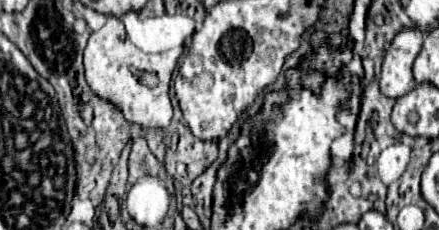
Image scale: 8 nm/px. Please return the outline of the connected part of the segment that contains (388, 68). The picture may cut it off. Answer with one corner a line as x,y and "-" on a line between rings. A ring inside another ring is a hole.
403,28
389,44
379,80
383,96
397,100
417,86
411,68
417,54
421,52
421,44
423,34
417,28

